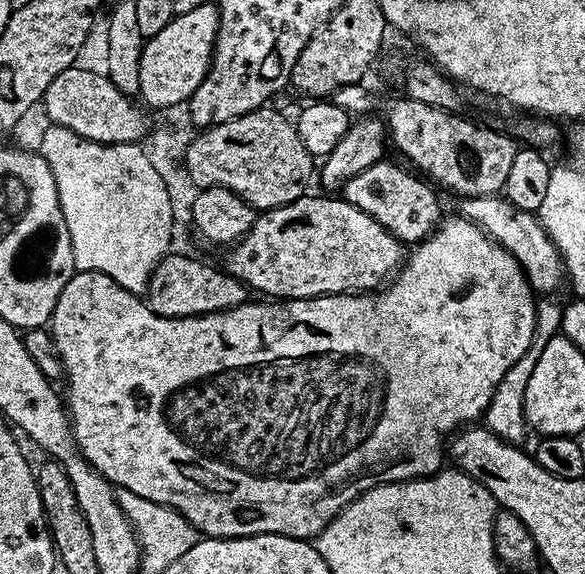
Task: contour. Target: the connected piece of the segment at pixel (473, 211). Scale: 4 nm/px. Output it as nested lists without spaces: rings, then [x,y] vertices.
[[[501,195],[468,196],[461,201],[461,215],[467,220],[479,224],[498,244],[504,246],[518,260],[518,264],[526,272],[526,280],[535,293],[554,292],[564,284],[562,259],[544,226],[533,212],[525,212],[511,204]]]

